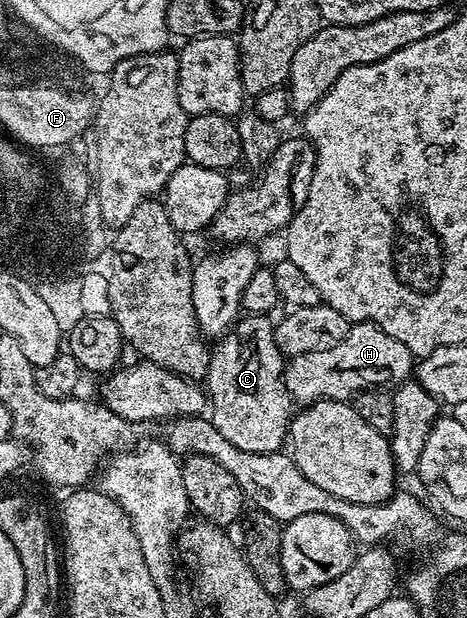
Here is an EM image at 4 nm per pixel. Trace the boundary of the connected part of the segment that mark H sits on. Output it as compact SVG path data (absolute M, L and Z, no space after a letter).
M359 321L350 325L346 337L340 343L324 351L308 351L304 355L289 358L284 369L286 390L295 402L316 401L349 402L354 394L364 389L378 389L385 381L397 387L411 380L416 369L416 358L400 339L392 339L388 331L376 327L370 321Z

